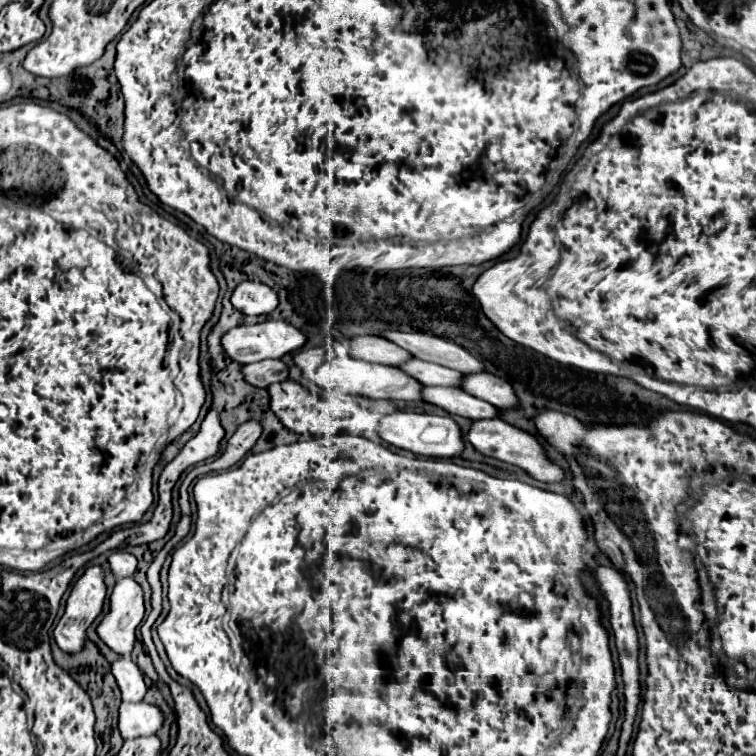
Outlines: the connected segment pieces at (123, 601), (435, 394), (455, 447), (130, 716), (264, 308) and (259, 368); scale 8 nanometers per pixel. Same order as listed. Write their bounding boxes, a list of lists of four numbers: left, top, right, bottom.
[[96,579,144,657],[422,387,498,421],[378,411,464,457],[118,703,164,739],[230,281,278,317],[240,359,288,389]]

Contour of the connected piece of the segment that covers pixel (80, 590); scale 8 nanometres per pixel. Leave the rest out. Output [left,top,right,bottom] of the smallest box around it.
[54,565,104,653]

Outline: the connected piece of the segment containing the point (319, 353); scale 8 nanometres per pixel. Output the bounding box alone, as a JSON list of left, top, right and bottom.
[294,347,324,373]

